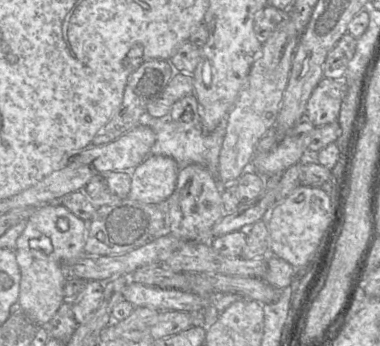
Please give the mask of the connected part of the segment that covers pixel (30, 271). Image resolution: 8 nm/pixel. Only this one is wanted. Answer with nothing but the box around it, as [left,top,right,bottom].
[16,204,88,326]

